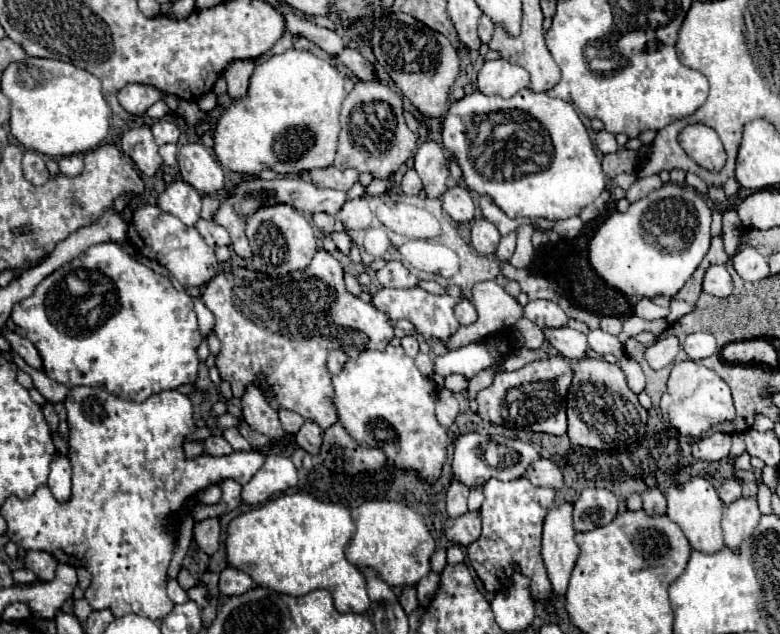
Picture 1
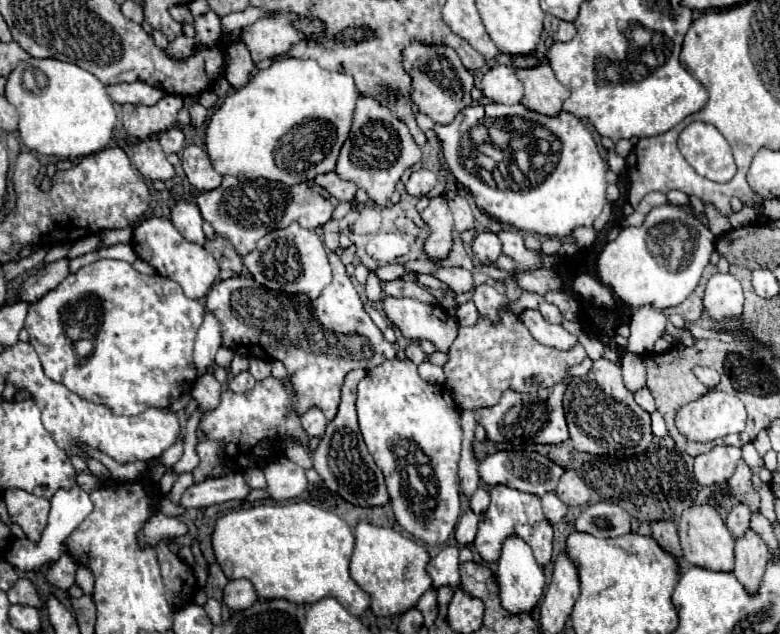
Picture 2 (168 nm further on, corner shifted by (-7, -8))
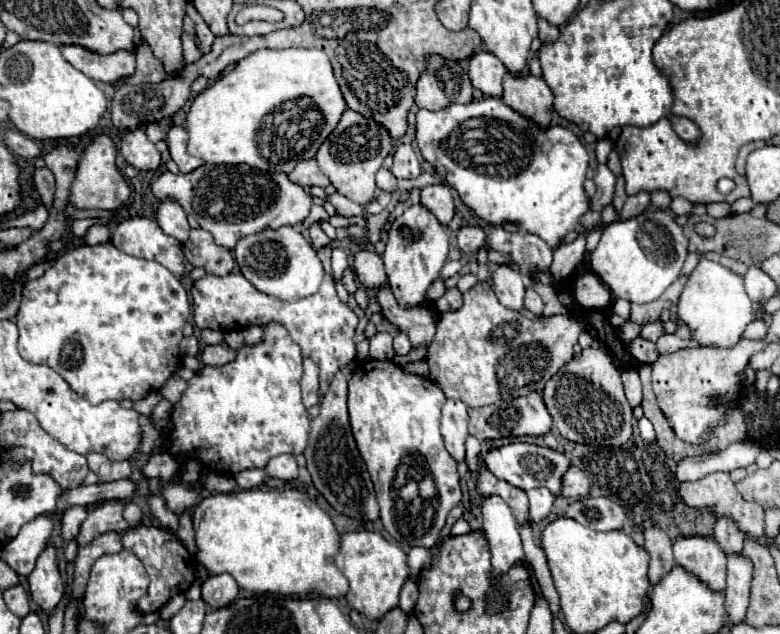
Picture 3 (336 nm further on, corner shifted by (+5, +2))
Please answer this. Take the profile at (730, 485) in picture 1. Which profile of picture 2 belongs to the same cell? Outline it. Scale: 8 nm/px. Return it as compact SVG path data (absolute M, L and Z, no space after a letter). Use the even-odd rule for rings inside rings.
M737 502L729 510L725 524L727 524L727 528L731 530L733 536L743 536L745 534L745 528L749 528L749 516L751 516L749 506L747 504L741 504L741 502Z

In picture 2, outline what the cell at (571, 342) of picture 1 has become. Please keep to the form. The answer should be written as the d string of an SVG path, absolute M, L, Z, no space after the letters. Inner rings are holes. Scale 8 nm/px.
M529 310L523 312L521 322L529 328L529 332L533 334L533 338L545 346L553 346L557 350L571 350L577 346L579 338L571 332L567 332L563 326L555 326L549 324L537 310Z

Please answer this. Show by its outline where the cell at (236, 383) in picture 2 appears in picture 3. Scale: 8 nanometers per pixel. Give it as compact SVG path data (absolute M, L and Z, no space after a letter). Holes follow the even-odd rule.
M225 342L223 344L211 344L211 346L205 346L199 354L201 362L203 364L209 364L209 366L221 366L225 362L229 362L229 358L233 358L235 350L229 348Z

